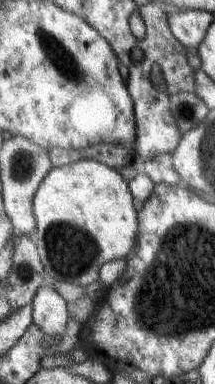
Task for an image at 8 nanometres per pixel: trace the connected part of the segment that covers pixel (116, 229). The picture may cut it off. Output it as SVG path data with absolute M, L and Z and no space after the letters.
M81 160L53 167L38 187L32 202L36 219L34 241L50 281L68 281L85 287L95 284L99 282L99 269L103 263L127 258L136 244L138 211L133 206L133 194L121 174L104 163Z

